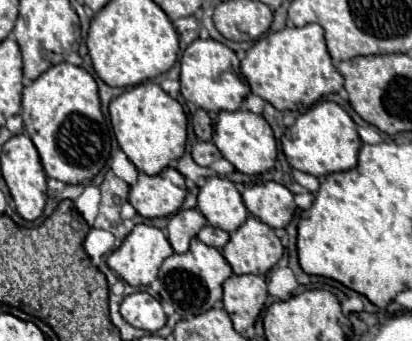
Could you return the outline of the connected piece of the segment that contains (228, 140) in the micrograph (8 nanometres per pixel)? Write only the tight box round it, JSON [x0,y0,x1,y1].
[213,110,277,174]

